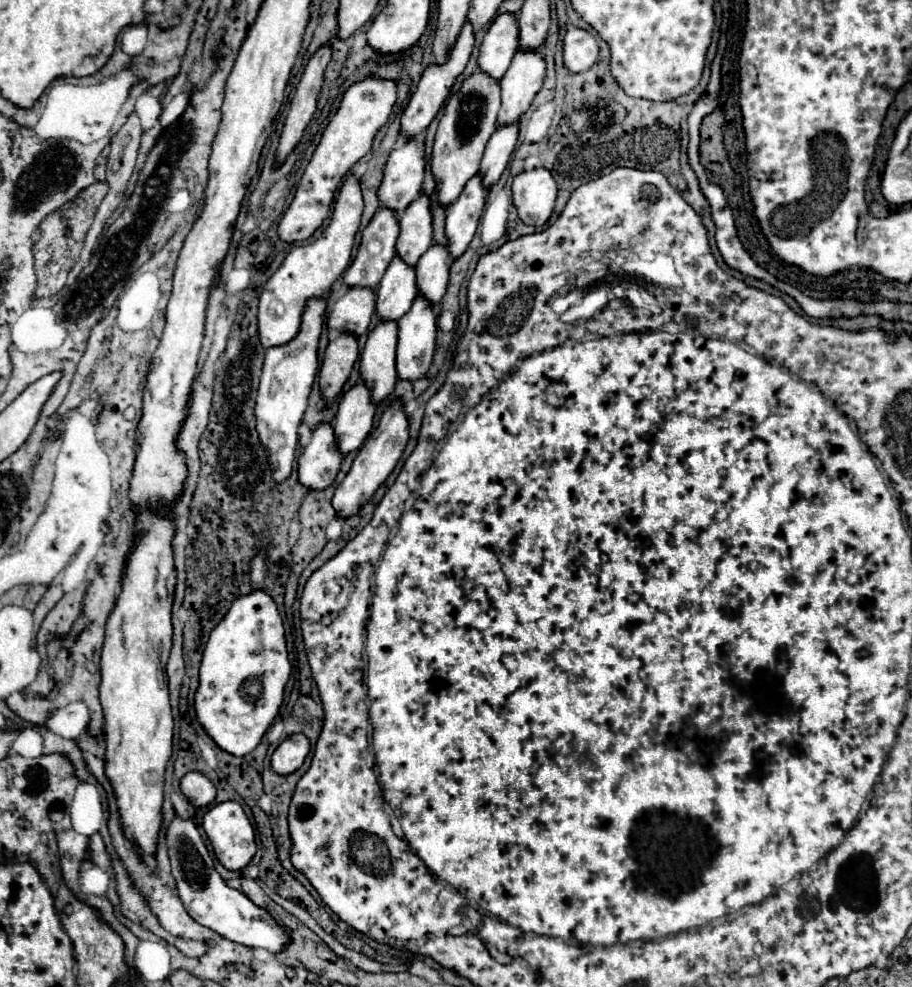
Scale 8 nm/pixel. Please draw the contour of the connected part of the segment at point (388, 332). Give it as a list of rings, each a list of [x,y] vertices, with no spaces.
[[[381,321],[371,333],[361,351],[359,373],[363,385],[369,389],[373,403],[385,401],[397,383],[395,371],[395,347],[397,347],[397,323]]]

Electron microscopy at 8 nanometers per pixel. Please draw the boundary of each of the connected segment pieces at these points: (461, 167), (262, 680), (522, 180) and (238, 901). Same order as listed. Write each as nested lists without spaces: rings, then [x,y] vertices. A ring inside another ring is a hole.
[[[475,71],[469,79],[463,81],[461,89],[451,95],[443,109],[443,117],[439,119],[439,127],[435,133],[433,153],[431,153],[431,173],[437,185],[437,203],[441,207],[451,205],[467,185],[467,181],[479,173],[479,163],[483,157],[483,149],[493,135],[497,113],[501,105],[499,83],[489,75]]]
[[[253,591],[251,595],[239,597],[231,605],[225,619],[211,631],[203,651],[199,687],[195,693],[195,713],[201,727],[217,743],[219,749],[237,757],[251,753],[279,713],[279,707],[283,703],[283,689],[289,675],[291,663],[285,649],[283,623],[275,601],[265,591]]]
[[[547,169],[523,171],[513,179],[513,203],[525,225],[545,225],[553,213],[555,197],[557,183]]]
[[[177,815],[167,829],[167,847],[169,847],[169,859],[173,867],[173,877],[177,881],[179,897],[187,913],[197,923],[213,929],[217,935],[229,941],[235,941],[251,949],[267,949],[269,953],[281,953],[291,943],[289,931],[285,931],[285,927],[281,927],[269,915],[267,909],[257,907],[253,901],[249,901],[247,895],[231,889],[221,879],[193,821],[185,821]]]

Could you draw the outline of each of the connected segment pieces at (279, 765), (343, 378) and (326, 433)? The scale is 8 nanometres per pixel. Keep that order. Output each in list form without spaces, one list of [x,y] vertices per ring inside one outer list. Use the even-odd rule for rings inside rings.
[[[295,733],[291,737],[287,737],[273,753],[271,757],[271,769],[277,773],[277,775],[289,775],[293,771],[297,771],[307,753],[309,753],[309,739],[303,735],[303,733]]]
[[[339,333],[327,345],[319,371],[319,391],[325,407],[331,407],[335,397],[341,393],[357,357],[359,357],[359,345],[357,339],[349,333]]]
[[[321,423],[311,437],[311,443],[299,457],[297,475],[299,483],[309,491],[321,491],[327,489],[341,467],[341,453],[335,443],[333,427],[327,423]]]

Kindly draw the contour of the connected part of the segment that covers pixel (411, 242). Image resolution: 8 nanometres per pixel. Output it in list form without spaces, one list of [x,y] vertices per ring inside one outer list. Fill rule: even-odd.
[[[419,195],[419,199],[399,215],[399,237],[395,245],[397,257],[415,267],[417,259],[433,245],[431,237],[431,201],[425,195]]]

